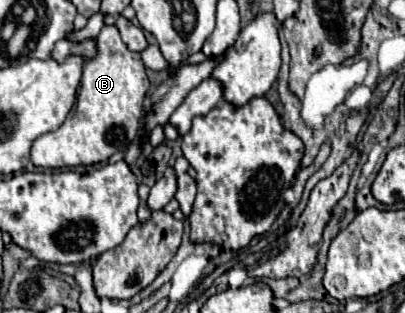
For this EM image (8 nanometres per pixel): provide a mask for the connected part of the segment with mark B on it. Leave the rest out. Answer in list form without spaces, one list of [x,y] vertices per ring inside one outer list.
[[[105,26],[97,36],[97,56],[83,66],[77,104],[63,126],[33,142],[31,162],[37,168],[71,168],[107,162],[115,152],[125,152],[137,136],[143,100],[149,88],[145,66],[137,52],[131,52],[115,26]]]

